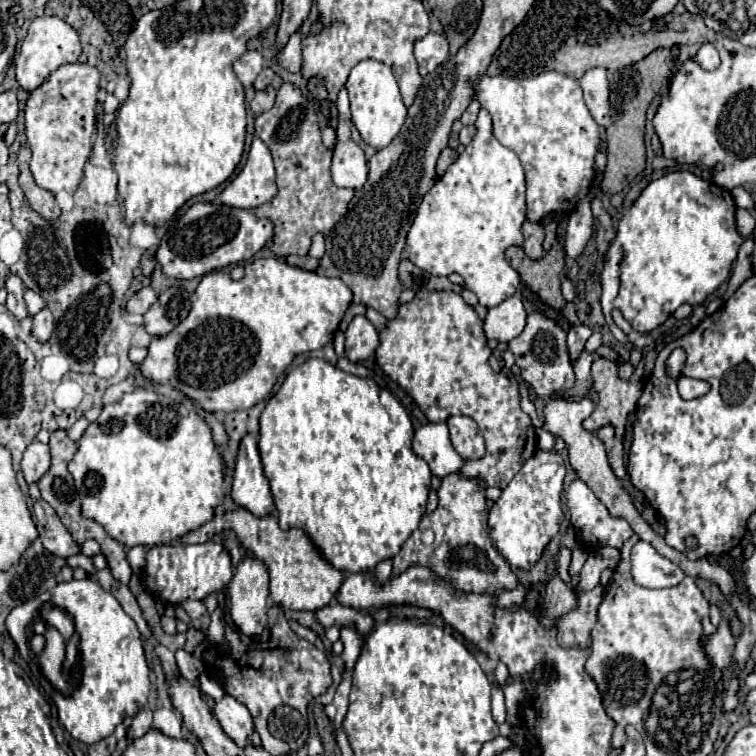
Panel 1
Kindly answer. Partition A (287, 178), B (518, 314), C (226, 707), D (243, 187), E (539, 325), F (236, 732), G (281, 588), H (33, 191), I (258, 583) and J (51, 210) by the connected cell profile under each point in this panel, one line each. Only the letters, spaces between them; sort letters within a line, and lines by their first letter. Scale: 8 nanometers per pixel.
A
B
C F
D
E
G
H J
I

